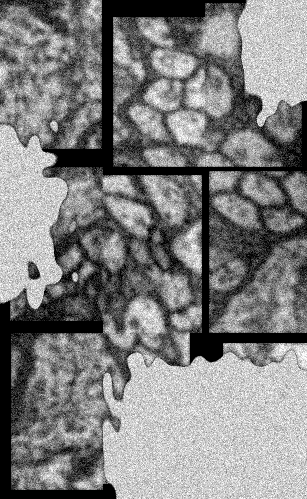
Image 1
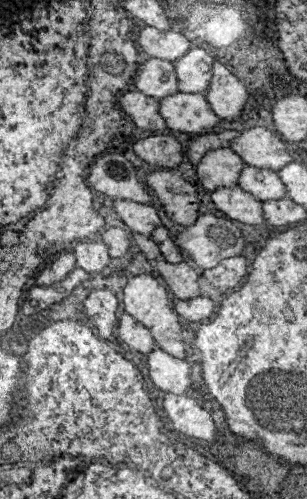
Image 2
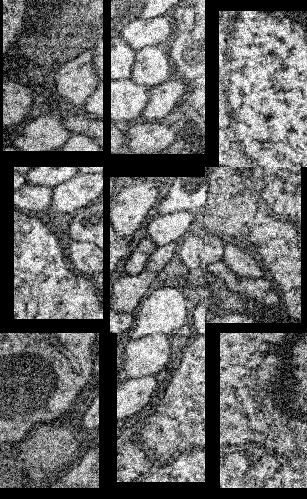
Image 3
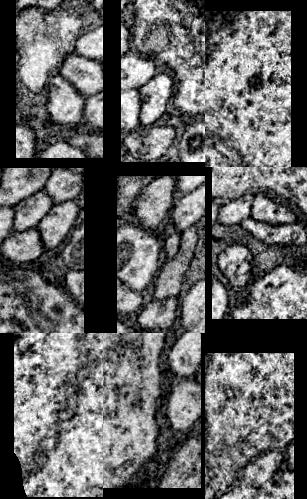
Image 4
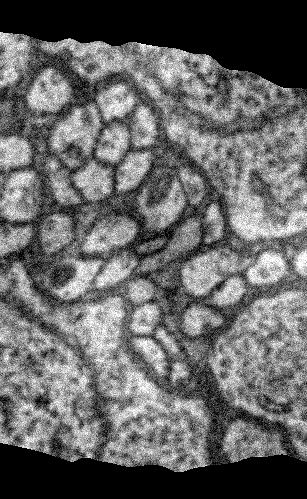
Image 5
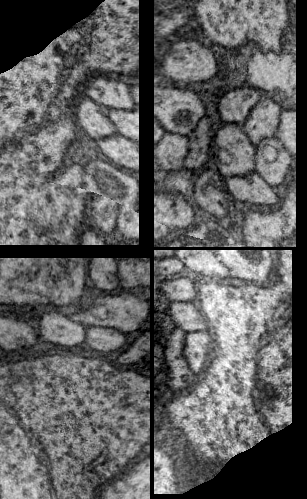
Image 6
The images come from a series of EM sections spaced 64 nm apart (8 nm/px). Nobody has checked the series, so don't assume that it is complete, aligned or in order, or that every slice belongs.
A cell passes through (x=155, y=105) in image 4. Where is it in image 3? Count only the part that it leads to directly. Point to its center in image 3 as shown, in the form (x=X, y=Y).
(x=164, y=98)

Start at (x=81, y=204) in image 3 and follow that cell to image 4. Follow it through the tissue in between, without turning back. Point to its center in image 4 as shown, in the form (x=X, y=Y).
(x=54, y=228)

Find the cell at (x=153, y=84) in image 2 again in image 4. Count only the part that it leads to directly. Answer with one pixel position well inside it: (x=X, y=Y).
(x=131, y=72)

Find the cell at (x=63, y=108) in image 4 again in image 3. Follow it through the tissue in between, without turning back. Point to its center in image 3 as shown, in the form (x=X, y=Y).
(x=77, y=82)

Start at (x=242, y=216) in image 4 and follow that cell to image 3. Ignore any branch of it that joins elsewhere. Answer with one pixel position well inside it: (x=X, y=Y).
(x=205, y=250)

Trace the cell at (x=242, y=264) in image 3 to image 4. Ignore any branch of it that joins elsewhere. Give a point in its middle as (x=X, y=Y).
(x=266, y=209)

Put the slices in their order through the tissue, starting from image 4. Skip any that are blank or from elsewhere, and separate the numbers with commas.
4, 6, 5, 1, 2, 3

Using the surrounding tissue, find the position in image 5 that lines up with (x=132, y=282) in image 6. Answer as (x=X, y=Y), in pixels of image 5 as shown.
(x=188, y=250)

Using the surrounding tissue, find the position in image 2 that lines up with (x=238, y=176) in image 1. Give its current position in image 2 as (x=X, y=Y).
(x=233, y=169)

